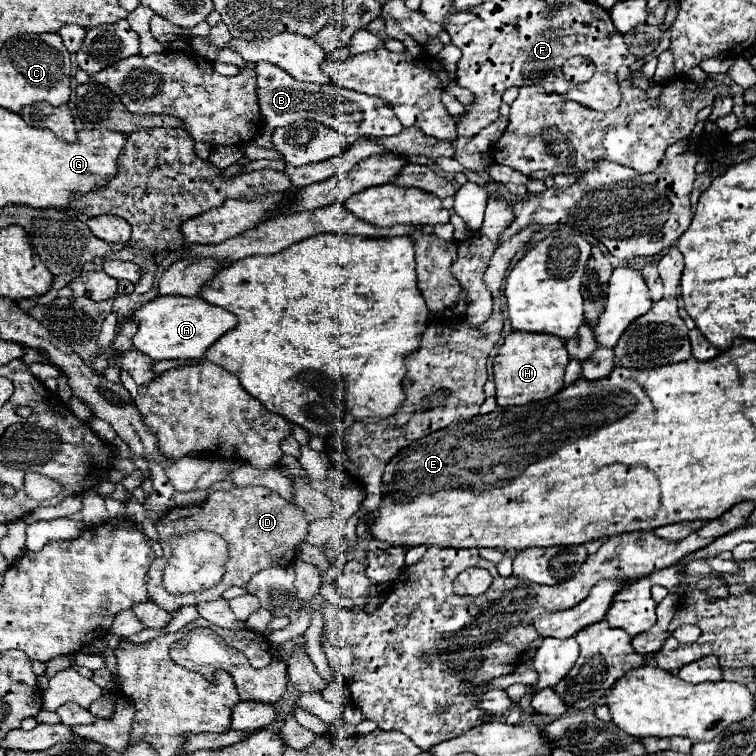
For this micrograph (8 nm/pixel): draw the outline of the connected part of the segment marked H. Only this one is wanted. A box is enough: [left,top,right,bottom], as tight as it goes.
[492,332,568,406]

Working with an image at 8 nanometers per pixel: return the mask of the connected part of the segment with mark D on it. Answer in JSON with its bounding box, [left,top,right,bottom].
[148,486,308,612]

